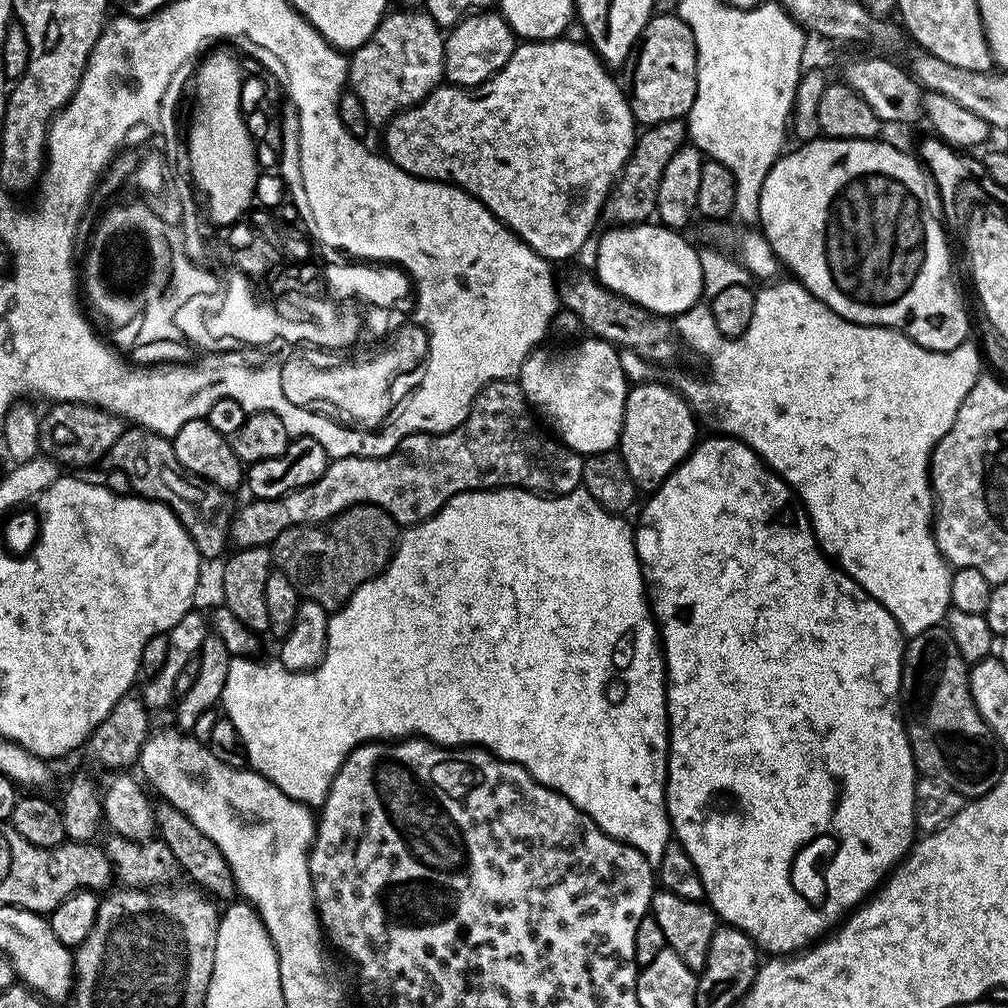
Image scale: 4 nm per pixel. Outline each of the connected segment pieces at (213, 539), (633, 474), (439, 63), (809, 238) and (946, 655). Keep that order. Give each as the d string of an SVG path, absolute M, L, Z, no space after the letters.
M125 427L122 438L114 442L106 460L111 467L122 470L129 476L135 495L143 496L145 500L156 500L176 515L205 561L219 561L229 551L234 515L234 503L228 497L231 495L225 489L198 478L194 473L184 471L178 462L178 454L174 454L174 446L169 437L159 436L149 428Z
M636 382L629 387L622 418L618 451L630 470L630 478L641 493L651 494L666 482L670 473L692 453L698 443L698 417L675 387Z
M426 10L420 12L389 11L374 34L362 47L351 53L348 65L348 84L350 91L362 98L362 107L366 110L369 125L387 126L399 112L405 112L416 104L421 104L444 80L444 38L445 33L430 18Z
M817 138L801 143L793 152L785 151L776 161L766 176L762 186L759 227L764 237L770 242L774 254L785 269L788 268L793 277L808 291L814 294L829 308L842 318L855 324L866 324L877 328L892 328L904 336L909 336L918 346L929 348L932 352L954 350L954 346L965 343L968 336L968 312L960 301L960 292L952 281L952 260L948 257L948 240L944 237L945 225L941 217L934 211L934 196L930 191L930 177L915 155L907 156L900 148L892 144L883 144L883 139L874 140L833 140Z
M947 627L922 630L922 634L911 637L904 645L904 665L900 668L900 703L906 717L904 729L917 773L938 782L946 782L946 786L950 786L955 792L961 792L965 798L975 798L986 795L1000 781L1006 764L1000 743L974 706L968 681L969 667L962 654L958 654L958 646L954 646L954 638L950 638Z

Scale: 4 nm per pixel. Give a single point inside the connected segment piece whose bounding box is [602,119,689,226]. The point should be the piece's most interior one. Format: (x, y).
(633, 199)

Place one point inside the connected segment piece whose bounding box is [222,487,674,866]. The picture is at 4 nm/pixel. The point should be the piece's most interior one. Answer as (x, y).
(518, 622)

